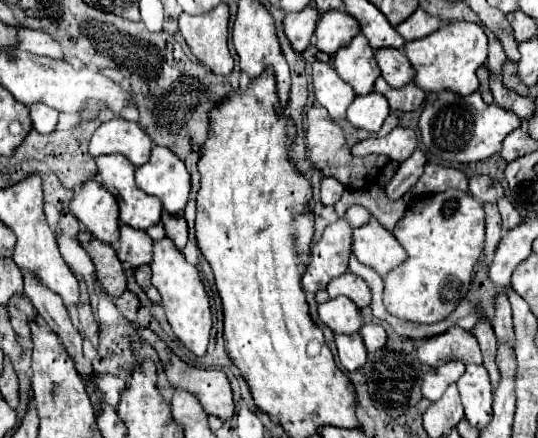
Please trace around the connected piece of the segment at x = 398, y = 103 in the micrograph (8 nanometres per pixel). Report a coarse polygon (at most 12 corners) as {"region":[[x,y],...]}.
{"region":[[383,77],[375,91],[387,97],[393,111],[415,111],[425,101],[425,91],[415,83],[401,89]]}

